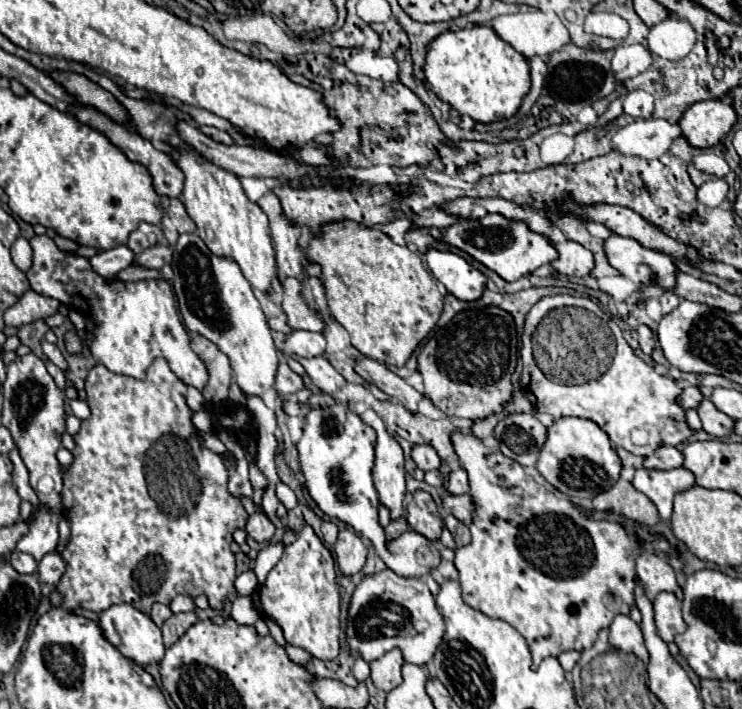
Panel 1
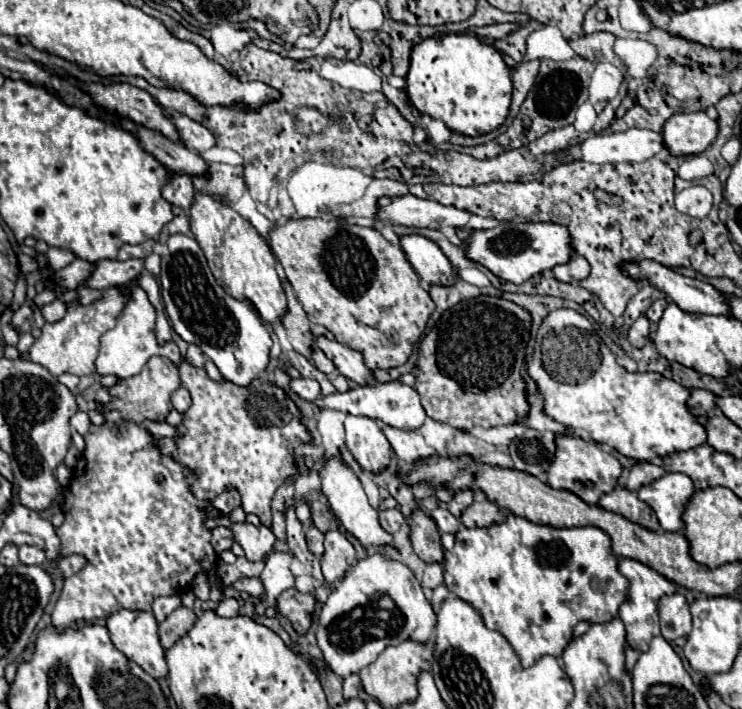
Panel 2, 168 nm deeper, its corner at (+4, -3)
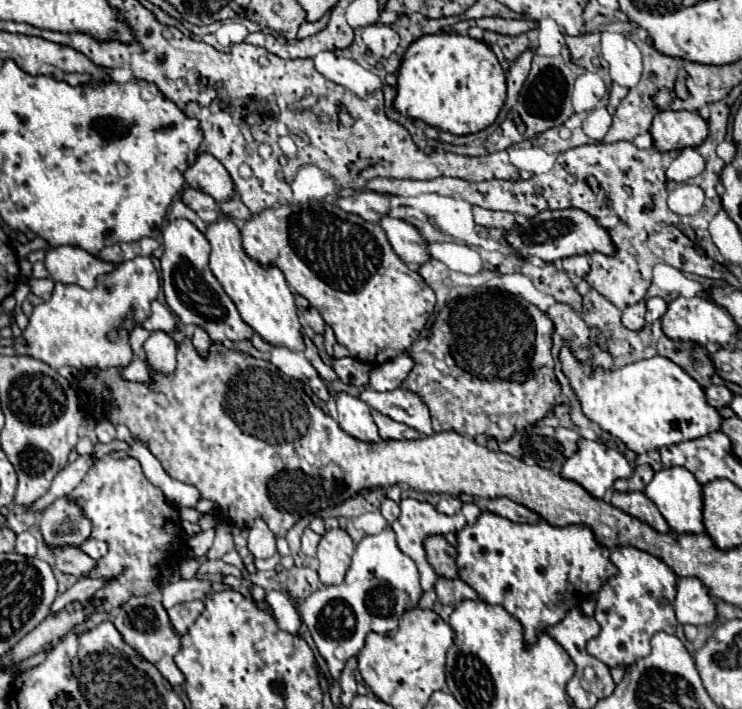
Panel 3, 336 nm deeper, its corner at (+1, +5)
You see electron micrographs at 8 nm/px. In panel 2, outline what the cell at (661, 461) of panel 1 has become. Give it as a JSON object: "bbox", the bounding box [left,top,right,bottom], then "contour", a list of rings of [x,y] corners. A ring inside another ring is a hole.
{"bbox":[628,462,666,490],"contour":[[[636,462],[634,468],[630,470],[630,478],[628,478],[628,490],[638,490],[644,484],[650,484],[652,480],[664,476],[666,470],[662,466],[650,464],[650,462]]]}

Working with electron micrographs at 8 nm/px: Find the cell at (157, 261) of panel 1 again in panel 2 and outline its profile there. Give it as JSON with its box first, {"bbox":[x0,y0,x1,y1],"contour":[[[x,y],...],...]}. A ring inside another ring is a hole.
{"bbox":[86,258,144,290],"contour":[[[130,258],[126,262],[120,260],[100,260],[96,262],[96,270],[86,282],[86,286],[106,290],[116,284],[126,284],[140,276],[144,270],[144,260],[142,258]]]}

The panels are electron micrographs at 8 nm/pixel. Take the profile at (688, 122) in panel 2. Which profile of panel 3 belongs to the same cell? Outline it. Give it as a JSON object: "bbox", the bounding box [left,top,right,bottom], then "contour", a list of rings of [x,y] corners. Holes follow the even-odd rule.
{"bbox":[649,112,707,152],"contour":[[[657,112],[649,134],[653,136],[653,146],[661,152],[681,150],[685,146],[699,146],[707,134],[707,122],[697,112]]]}

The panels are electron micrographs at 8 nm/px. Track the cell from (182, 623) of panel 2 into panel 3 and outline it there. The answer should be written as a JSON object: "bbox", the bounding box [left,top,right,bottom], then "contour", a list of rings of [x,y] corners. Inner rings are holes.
{"bbox":[167,600,205,634],"contour":[[[193,600],[193,602],[183,602],[177,604],[173,608],[167,610],[173,628],[177,630],[177,634],[185,634],[187,628],[195,622],[195,618],[205,610],[205,604],[201,600]]]}

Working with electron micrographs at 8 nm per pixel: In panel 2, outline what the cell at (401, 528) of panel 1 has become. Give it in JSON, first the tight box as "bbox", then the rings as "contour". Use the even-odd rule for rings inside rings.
{"bbox":[380,510,404,530],"contour":[[[380,510],[380,526],[384,530],[400,530],[404,524],[404,516],[400,510]]]}

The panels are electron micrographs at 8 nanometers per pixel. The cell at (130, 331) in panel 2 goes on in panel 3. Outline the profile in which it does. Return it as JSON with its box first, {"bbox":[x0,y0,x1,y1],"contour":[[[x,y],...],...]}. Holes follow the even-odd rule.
{"bbox":[143,302,175,332],"contour":[[[153,302],[151,304],[151,316],[143,322],[145,330],[165,330],[165,332],[173,332],[175,330],[175,316],[169,312],[169,308],[165,308],[161,302]]]}

